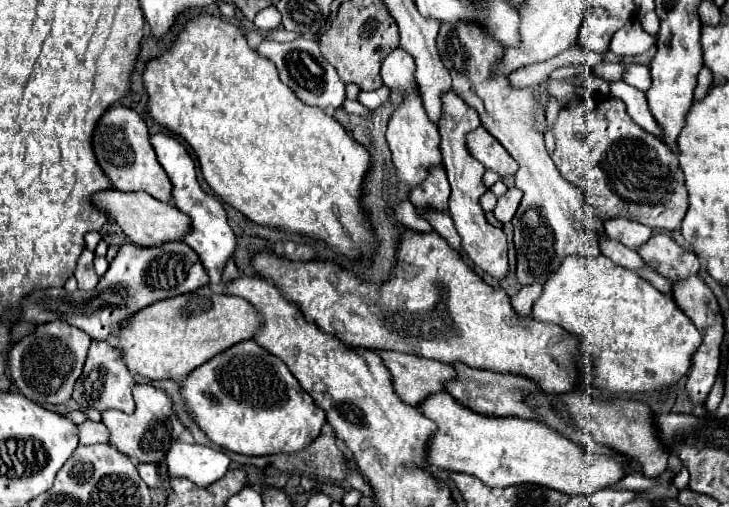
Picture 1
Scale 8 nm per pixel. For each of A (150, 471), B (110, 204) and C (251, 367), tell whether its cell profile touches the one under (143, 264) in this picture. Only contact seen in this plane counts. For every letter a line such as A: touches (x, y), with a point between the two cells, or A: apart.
A: apart
B: touches (155, 245)
C: apart

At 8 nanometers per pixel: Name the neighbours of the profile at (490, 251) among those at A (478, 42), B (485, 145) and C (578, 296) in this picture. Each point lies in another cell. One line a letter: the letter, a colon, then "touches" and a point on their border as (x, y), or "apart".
A: touches (469, 105)
B: touches (470, 152)
C: apart

